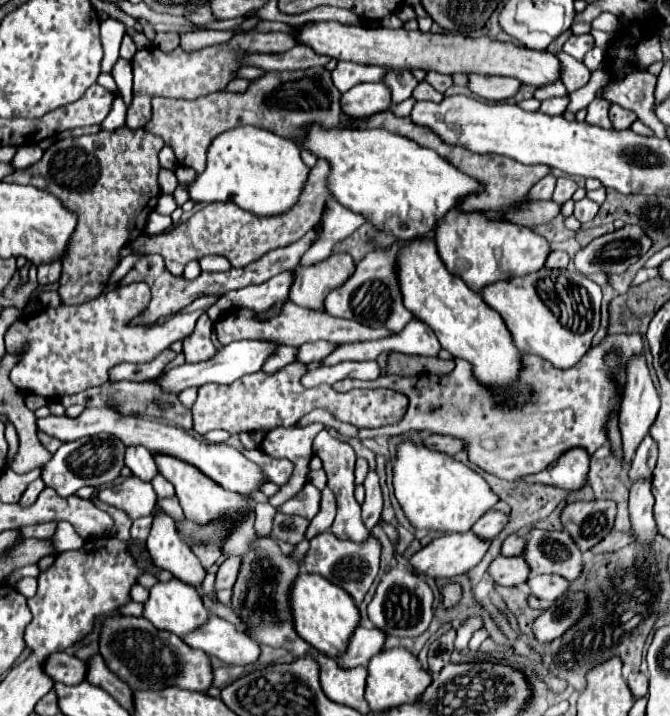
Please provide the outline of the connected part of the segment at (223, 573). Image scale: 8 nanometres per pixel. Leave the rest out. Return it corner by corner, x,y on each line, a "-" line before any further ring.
231,557
231,559
225,559
221,565
219,565
219,571
217,571
217,577
215,577
215,593
221,591
221,589
231,589
235,579
237,579
237,573
239,573
239,557

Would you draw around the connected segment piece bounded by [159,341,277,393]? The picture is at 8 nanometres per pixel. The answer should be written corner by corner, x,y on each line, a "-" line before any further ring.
233,341
231,345
225,345
221,351
217,351
215,357
211,357
209,361
203,363
185,363
181,367
171,369
161,381
159,385
163,389
169,389
173,393
181,393
185,387
201,387
205,383
233,383
235,379
249,375
249,373
257,373
263,365
263,361
275,351
277,345
273,343
265,343
265,341

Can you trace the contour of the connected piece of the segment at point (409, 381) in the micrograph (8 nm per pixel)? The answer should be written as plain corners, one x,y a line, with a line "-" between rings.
607,335
601,345
591,347
589,353
571,369
555,369
549,361
541,361
537,355
523,355
525,373
521,381
527,385
527,391
535,395
521,409
505,409
493,405
493,393
483,389
471,377
471,365
463,359
455,359
455,369
449,375
431,375
419,373
411,377
401,375
381,375
377,381
357,381
343,379
333,385
335,391
349,391
355,387
365,387
365,383
379,383
379,387
389,387
401,391
409,397
409,409
405,417
389,427
379,429
357,429
355,425
337,421
331,413
309,413
295,427
323,423
325,427
335,427
341,435
347,437
377,437
377,435
403,435
407,431
437,431
441,435
451,435
465,441
465,453
469,461
483,471
505,479
521,481
527,475
543,471
547,465
557,461
565,451
573,447
583,447
589,455
605,443
605,417
617,405
617,391
603,363
603,355
609,349
619,349
623,363
643,349
641,335

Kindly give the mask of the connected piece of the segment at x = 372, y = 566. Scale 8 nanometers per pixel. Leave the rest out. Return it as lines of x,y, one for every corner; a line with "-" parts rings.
325,531
325,533
311,539
309,551
301,561
301,571
303,573
317,573
317,575
325,577
327,581
343,587
359,605
363,601
365,593
369,591
373,579
377,577
379,555
381,555
381,543
373,535
369,535
361,543
355,543
355,541
341,541
331,531

